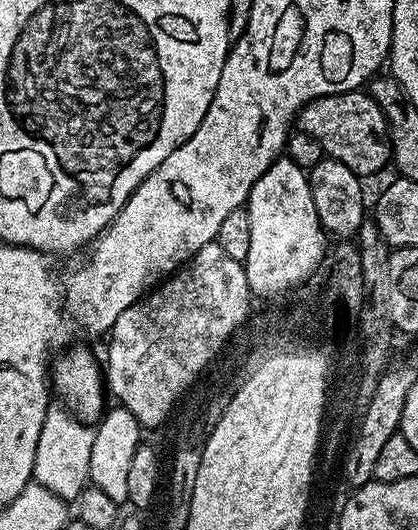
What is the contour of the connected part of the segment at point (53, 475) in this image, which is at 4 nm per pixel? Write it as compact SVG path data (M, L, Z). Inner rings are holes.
M50 407L43 418L43 430L39 430L39 442L35 446L33 480L66 502L76 501L77 495L89 484L93 433L94 429L86 421L64 407Z

